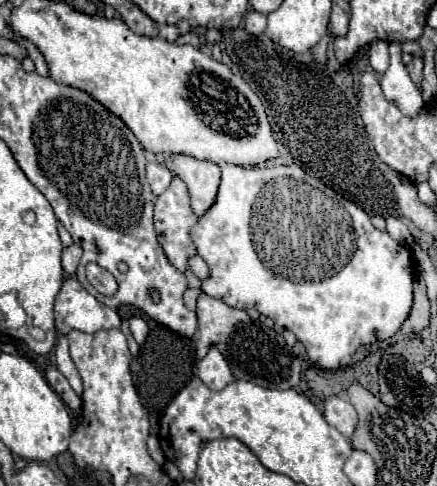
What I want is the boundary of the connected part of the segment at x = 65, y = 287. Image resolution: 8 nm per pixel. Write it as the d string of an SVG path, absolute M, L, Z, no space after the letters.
M74 276L64 280L55 299L54 314L56 329L63 335L70 330L98 332L120 326L120 316L88 294Z

